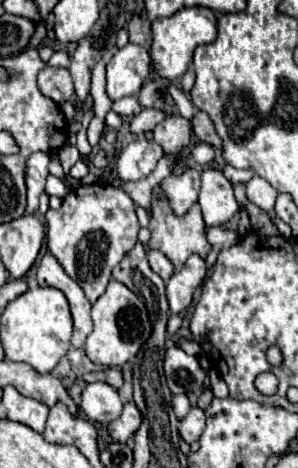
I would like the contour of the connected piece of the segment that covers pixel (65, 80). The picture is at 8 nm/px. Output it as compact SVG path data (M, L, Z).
M42 68L38 74L38 88L44 96L52 98L56 104L68 102L74 96L72 78L66 68Z

